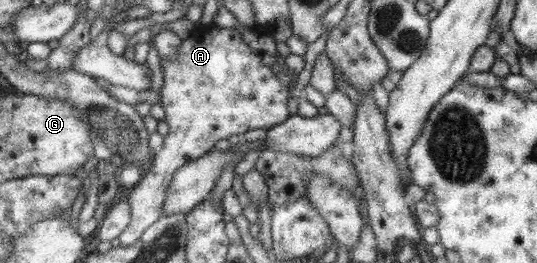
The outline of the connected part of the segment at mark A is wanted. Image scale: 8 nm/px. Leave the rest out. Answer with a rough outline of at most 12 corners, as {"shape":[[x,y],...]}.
{"shape":[[236,29],[160,60],[169,129],[123,192],[136,242],[180,166],[290,117],[288,87]]}

